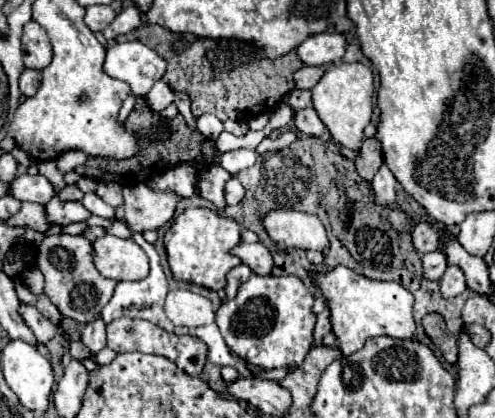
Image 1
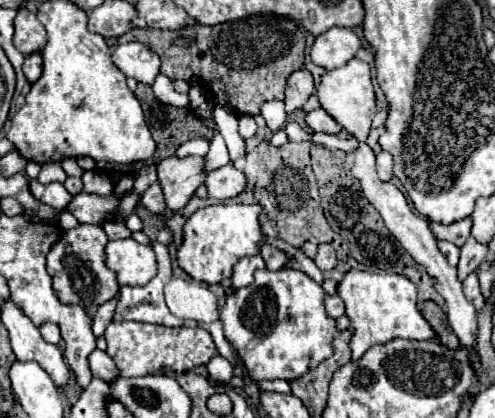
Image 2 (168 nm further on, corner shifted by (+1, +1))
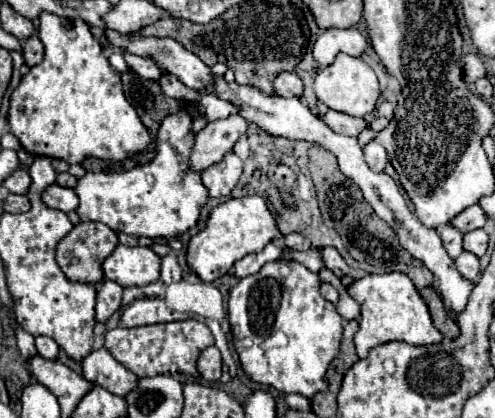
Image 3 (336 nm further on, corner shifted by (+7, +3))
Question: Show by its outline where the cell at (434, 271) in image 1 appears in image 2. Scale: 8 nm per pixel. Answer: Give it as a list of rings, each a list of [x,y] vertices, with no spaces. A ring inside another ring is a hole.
[[[438,242],[438,250],[446,256],[446,260],[448,260],[448,264],[450,266],[456,266],[458,264],[458,256],[460,256],[460,250],[452,244],[452,242]]]

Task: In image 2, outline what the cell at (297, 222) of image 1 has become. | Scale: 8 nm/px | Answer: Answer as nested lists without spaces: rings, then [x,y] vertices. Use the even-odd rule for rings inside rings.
[[[318,246],[318,256],[316,256],[316,266],[322,272],[328,272],[336,266],[336,252],[332,246]]]

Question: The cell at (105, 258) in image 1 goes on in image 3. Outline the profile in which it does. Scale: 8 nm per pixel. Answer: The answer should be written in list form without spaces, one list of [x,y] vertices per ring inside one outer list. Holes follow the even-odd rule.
[[[118,244],[104,260],[104,276],[120,286],[146,286],[160,278],[160,256],[150,248]]]

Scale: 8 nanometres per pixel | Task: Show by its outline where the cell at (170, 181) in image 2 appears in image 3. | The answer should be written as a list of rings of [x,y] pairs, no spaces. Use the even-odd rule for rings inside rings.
[[[238,114],[208,122],[206,128],[196,134],[194,150],[190,158],[192,168],[202,172],[210,164],[220,162],[222,156],[230,152],[236,140],[246,132],[246,128],[248,128],[248,122]]]

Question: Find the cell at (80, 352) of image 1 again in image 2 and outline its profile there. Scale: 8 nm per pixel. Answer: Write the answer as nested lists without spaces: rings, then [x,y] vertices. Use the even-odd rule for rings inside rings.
[[[94,350],[94,352],[88,356],[88,362],[90,362],[90,366],[92,366],[92,374],[94,374],[96,378],[106,380],[108,384],[118,376],[118,370],[116,370],[112,358],[110,358],[106,352],[102,352],[102,350]]]

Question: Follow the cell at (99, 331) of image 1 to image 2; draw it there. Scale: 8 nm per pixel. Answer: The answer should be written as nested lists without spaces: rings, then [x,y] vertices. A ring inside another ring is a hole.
[[[114,298],[114,300],[110,300],[110,302],[106,302],[106,304],[102,304],[102,306],[96,310],[94,320],[92,320],[92,330],[94,330],[94,336],[96,336],[96,338],[104,336],[106,326],[112,322],[114,308],[116,308],[116,298]]]

